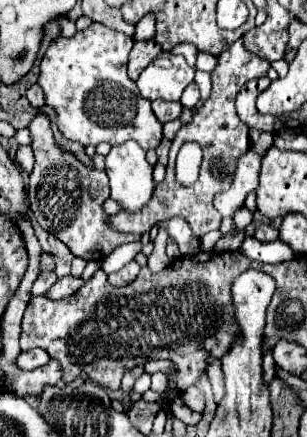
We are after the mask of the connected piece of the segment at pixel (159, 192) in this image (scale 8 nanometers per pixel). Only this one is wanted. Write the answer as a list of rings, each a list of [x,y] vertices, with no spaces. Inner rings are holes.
[[[237,40],[229,50],[225,50],[225,54],[219,56],[219,66],[211,72],[211,78],[213,78],[211,98],[205,102],[205,106],[197,114],[193,114],[193,120],[189,124],[181,126],[181,130],[177,132],[177,136],[171,142],[165,180],[161,184],[157,184],[153,198],[149,200],[149,204],[143,210],[139,210],[139,214],[117,212],[115,216],[109,216],[109,224],[113,230],[117,228],[119,232],[125,232],[125,234],[143,234],[143,232],[149,232],[149,228],[153,224],[157,224],[165,218],[173,218],[173,216],[185,218],[197,238],[219,228],[221,214],[217,214],[217,210],[213,208],[213,194],[217,194],[217,190],[225,190],[225,186],[229,184],[229,174],[233,174],[233,166],[235,166],[237,158],[243,154],[243,150],[249,150],[249,146],[251,146],[249,126],[245,126],[245,122],[239,120],[237,110],[235,110],[235,96],[245,82],[267,76],[269,68],[271,68],[269,60],[247,52],[241,40]],[[189,140],[197,140],[203,146],[203,164],[201,164],[199,180],[193,186],[185,188],[175,180],[173,162],[179,152],[179,146],[183,146]]]

